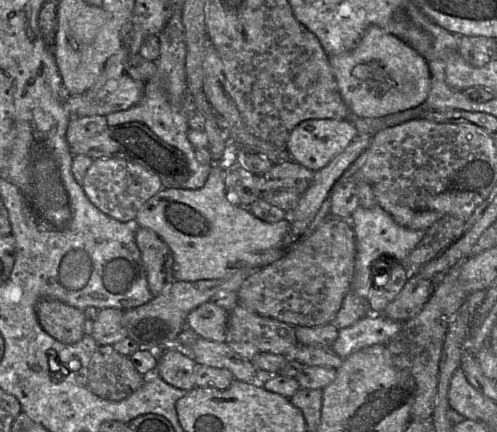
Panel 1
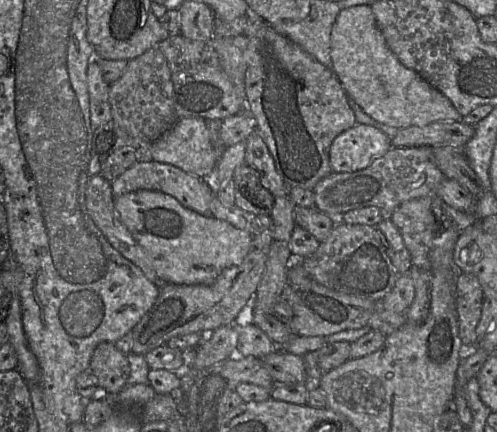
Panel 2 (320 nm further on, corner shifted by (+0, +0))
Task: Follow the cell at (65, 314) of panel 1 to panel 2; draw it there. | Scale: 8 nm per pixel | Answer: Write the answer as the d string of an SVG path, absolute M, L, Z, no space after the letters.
M101 342L93 351L89 371L95 375L99 392L115 394L127 384L130 366L127 355L111 342Z

